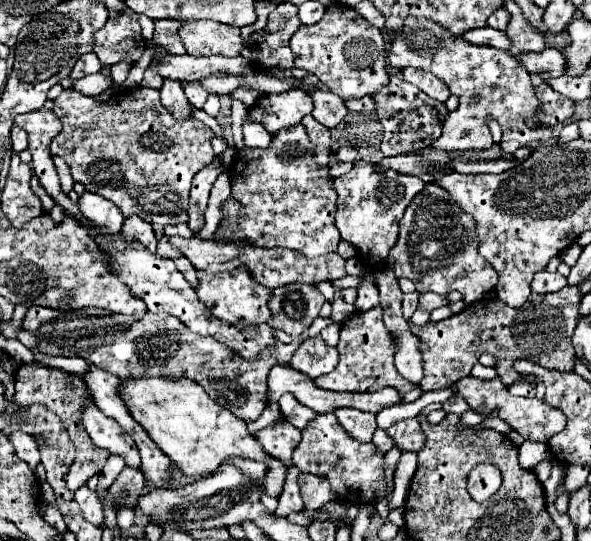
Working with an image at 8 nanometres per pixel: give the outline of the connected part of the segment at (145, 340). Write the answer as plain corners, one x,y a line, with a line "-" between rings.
35,308
35,312
27,314
27,318
23,320
23,328
31,330
39,338
41,354
79,356
95,362
95,366
117,374
123,380
137,376
191,378
207,392
213,402
231,410
237,418
253,422
263,414
269,402
267,374
271,366
279,360
290,362
293,350
307,338
317,336
331,322
331,318
317,318
299,339
288,344
277,342
273,348
265,350
263,356
255,360
241,358
237,352
229,350
225,344
209,336
193,334
183,322
177,322
177,318
173,318
171,314
147,312
141,322
133,322
133,318
125,318
121,314
111,314
105,318
65,318
51,322
51,310
47,312
47,308

